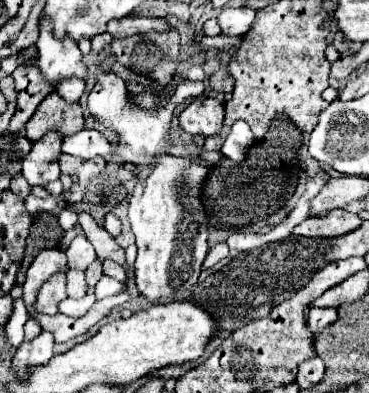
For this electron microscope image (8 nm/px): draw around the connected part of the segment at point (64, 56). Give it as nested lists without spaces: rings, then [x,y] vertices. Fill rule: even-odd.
[[[39,18],[39,66],[45,74],[45,78],[55,86],[59,78],[73,76],[73,78],[87,78],[87,64],[83,62],[83,54],[77,48],[77,42],[73,42],[69,36],[59,40],[53,34],[51,20]]]

